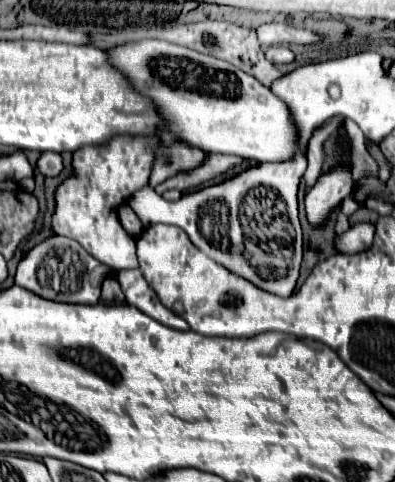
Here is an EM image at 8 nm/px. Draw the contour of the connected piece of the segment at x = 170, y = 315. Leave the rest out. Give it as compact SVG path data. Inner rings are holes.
M139 268L135 270L119 270L115 272L115 278L119 280L125 300L131 306L137 306L141 312L145 312L147 316L151 316L153 320L175 328L175 330L189 330L189 324L177 316L175 312L171 312L169 308L165 308L159 298L155 296L155 292L147 286L143 274L139 272Z

